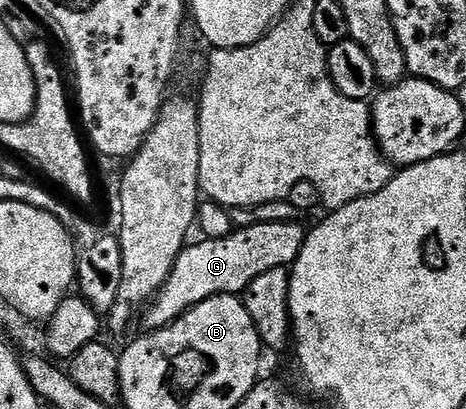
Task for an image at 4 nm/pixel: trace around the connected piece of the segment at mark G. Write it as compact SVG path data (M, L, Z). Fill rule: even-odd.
M300 221L257 223L247 227L238 226L232 234L222 238L202 237L201 242L190 241L179 252L171 276L144 311L144 329L149 332L162 330L211 296L244 295L251 280L263 276L263 272L271 272L271 268L292 267L305 243L307 230L301 225Z

